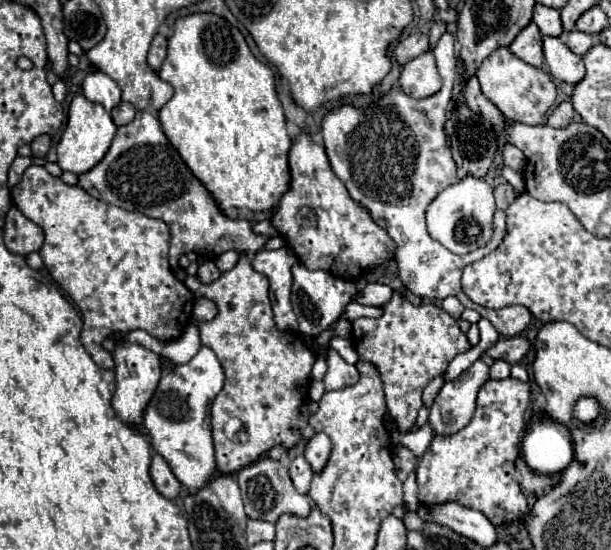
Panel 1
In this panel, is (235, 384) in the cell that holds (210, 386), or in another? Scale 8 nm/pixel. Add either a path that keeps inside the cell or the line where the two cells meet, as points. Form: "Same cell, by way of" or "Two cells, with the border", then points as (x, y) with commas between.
Two cells, with the border (201, 345), (207, 346), (214, 351), (225, 374), (224, 387), (218, 396), (214, 398), (214, 402), (211, 405), (211, 427), (217, 466)

